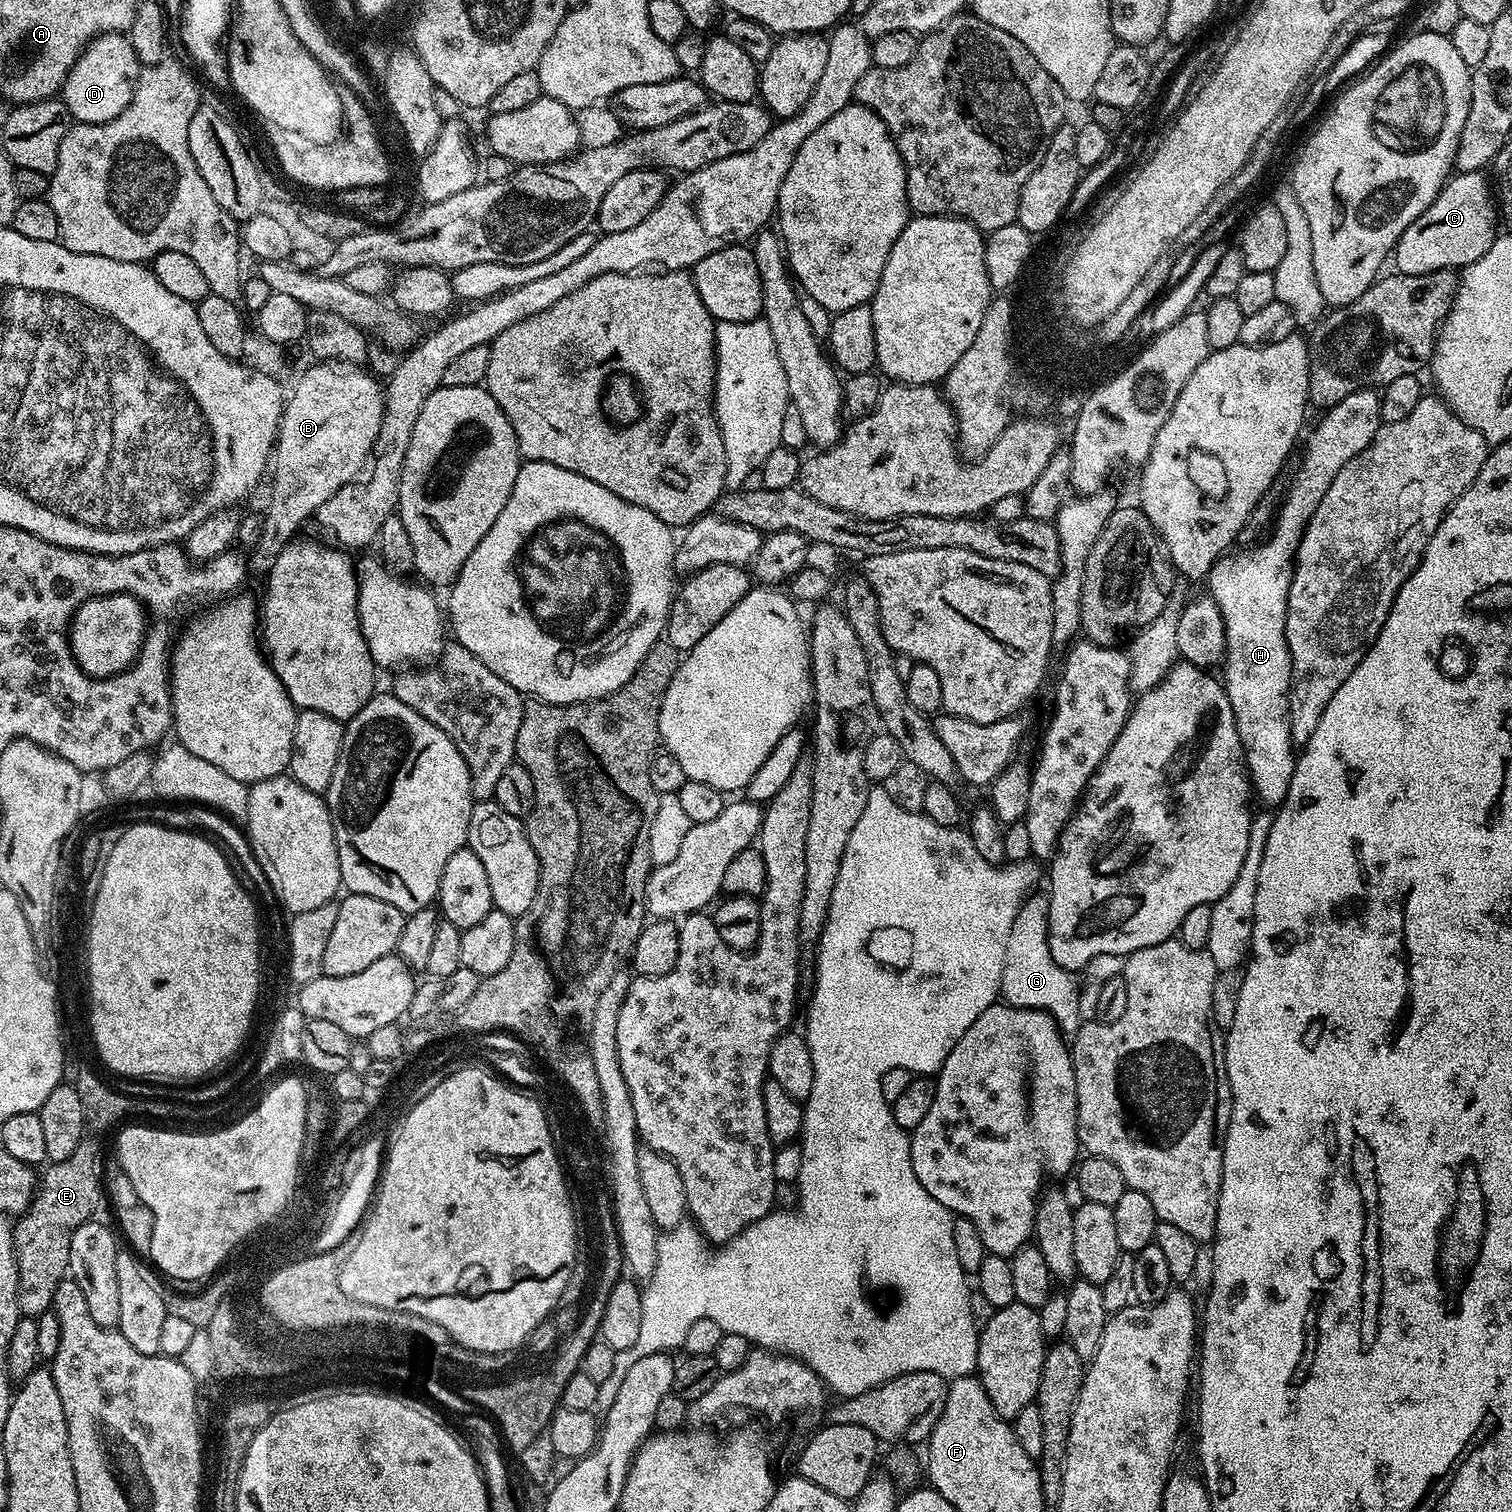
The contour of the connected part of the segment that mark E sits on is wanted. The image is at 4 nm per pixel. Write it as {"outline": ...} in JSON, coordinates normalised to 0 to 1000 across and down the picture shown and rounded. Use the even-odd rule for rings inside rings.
{"outline":[[[57,753],[46,766],[38,770],[32,769],[28,773],[29,778],[28,775],[26,778],[21,796],[10,808],[8,823],[13,843],[12,864],[14,870],[24,871],[34,866],[38,851],[46,843],[46,819],[49,819],[52,811],[64,804],[61,801],[61,796],[63,796],[63,767],[61,767],[61,762],[65,759],[66,757],[63,753]]]}

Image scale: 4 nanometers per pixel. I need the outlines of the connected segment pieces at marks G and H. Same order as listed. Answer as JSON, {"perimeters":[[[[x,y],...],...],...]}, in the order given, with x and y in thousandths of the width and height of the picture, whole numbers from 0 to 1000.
{"perimeters":[[[[683,591],[678,595],[677,598],[673,602],[673,607],[671,607],[671,612],[668,612],[668,623],[665,623],[665,639],[663,642],[663,649],[661,650],[661,659],[663,663],[669,664],[673,667],[683,667],[689,668],[697,673],[704,686],[711,685],[714,681],[716,673],[714,673],[714,653],[712,651],[712,646],[706,643],[694,631],[693,625],[693,597],[692,592]]],[[[907,257],[898,258],[888,263],[888,266],[878,271],[874,275],[876,276],[865,288],[860,310],[854,321],[851,321],[849,329],[845,334],[840,349],[841,355],[835,358],[831,362],[808,368],[798,378],[798,394],[805,399],[810,409],[810,458],[812,460],[819,488],[823,495],[827,523],[836,533],[846,533],[852,527],[858,499],[852,477],[854,438],[849,419],[857,364],[869,337],[872,337],[872,332],[874,332],[877,324],[880,324],[880,319],[885,316],[885,311],[888,311],[893,303],[901,300],[901,298],[906,295],[909,287],[911,287],[914,280],[913,259]]]]}

